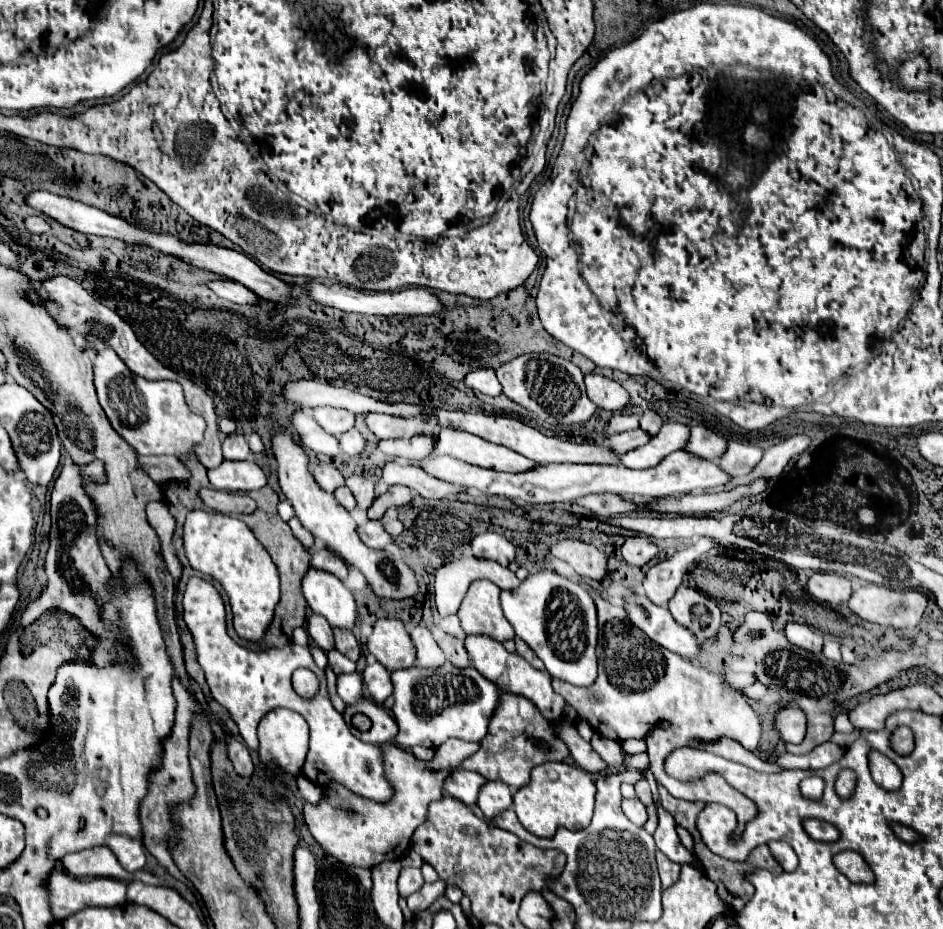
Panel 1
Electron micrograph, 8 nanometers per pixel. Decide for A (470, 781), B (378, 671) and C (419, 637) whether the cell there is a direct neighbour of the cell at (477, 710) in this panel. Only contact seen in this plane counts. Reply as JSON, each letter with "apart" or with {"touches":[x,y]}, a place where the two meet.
{"A":"apart","B":{"touches":[392,683]},"C":{"touches":[429,667]}}

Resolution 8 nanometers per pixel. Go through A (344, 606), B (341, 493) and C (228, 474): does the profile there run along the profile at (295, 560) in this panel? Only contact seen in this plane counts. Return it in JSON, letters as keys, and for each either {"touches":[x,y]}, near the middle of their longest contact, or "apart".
{"A":{"touches":[302,590]},"B":"apart","C":{"touches":[259,489]}}

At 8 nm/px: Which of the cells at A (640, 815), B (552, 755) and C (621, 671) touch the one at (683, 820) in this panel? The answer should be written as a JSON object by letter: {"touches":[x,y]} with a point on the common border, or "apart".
{"A":"apart","B":"apart","C":{"touches":[678,797]}}

